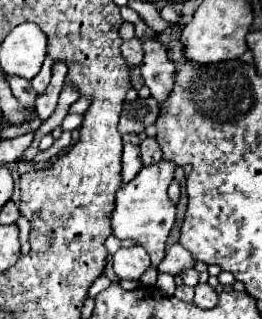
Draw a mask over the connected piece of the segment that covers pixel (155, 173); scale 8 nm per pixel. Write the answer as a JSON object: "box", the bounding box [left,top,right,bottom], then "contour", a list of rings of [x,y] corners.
{"box":[112,160,176,268],"contour":[[[166,160],[156,162],[152,166],[144,166],[134,180],[122,184],[122,188],[116,192],[116,206],[112,212],[112,234],[120,240],[134,240],[138,246],[146,248],[154,268],[162,262],[166,254],[166,238],[176,220],[176,206],[166,194],[170,182],[174,180],[174,172],[176,164]]]}

